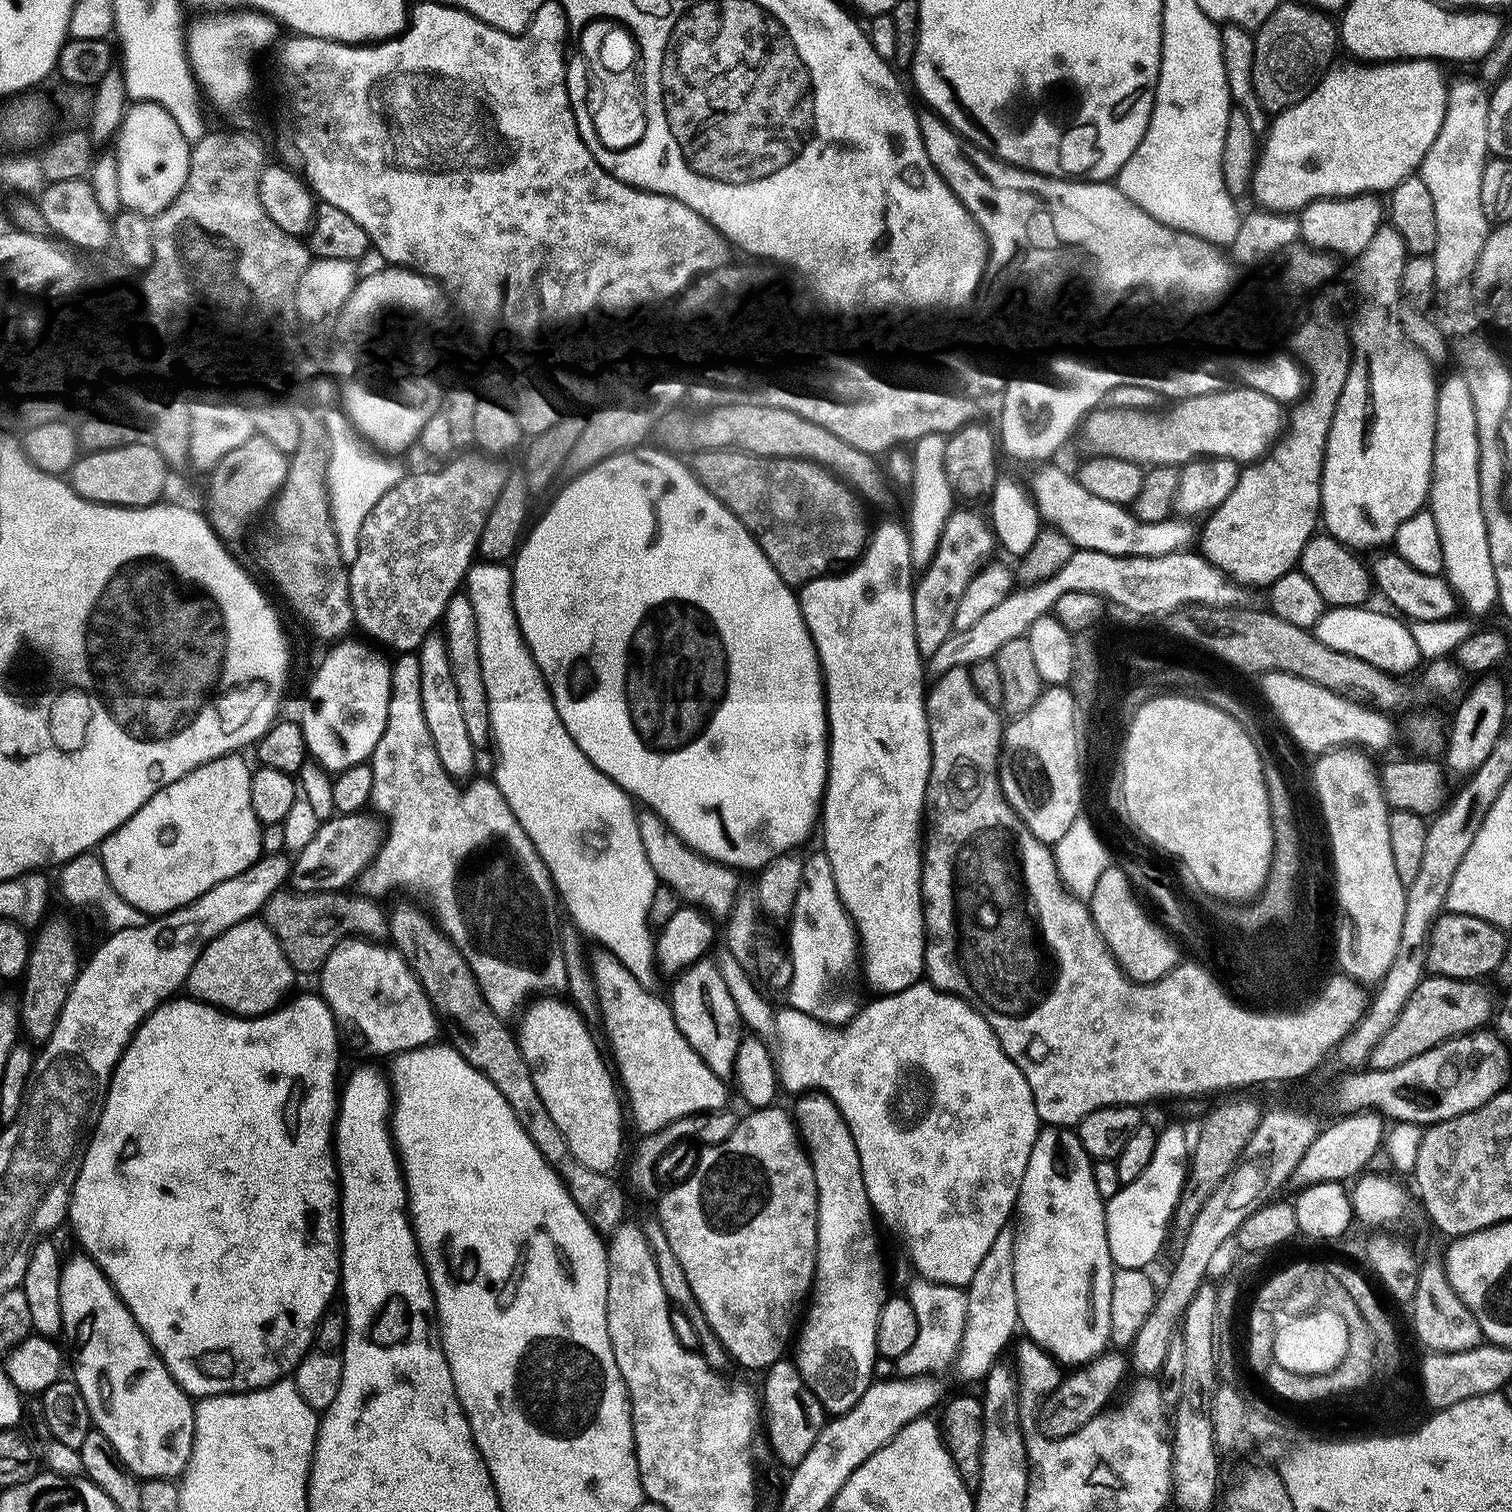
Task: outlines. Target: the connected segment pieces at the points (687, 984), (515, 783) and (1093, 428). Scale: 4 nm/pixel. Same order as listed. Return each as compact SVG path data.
M708 958L699 960L697 964L680 973L673 983L677 984L672 988L670 1003L678 1022L678 1030L686 1034L686 1042L690 1042L694 1050L698 1050L698 1058L702 1058L702 1062L706 1062L706 1066L710 1066L710 1070L714 1070L718 1078L728 1082L733 1079L736 1071L738 1050L746 1027L740 1020L738 1006L730 996L719 967L710 961Z
M491 562L477 563L469 570L466 581L466 595L470 598L470 602L474 602L474 614L478 614L478 642L480 643L480 653L482 654L482 674L486 678L486 694L488 695L488 709L490 710L490 722L492 723L490 740L494 748L496 744L496 752L500 755L496 760L494 783L499 788L500 793L506 798L510 810L514 810L514 814L518 818L522 830L526 830L530 842L534 842L538 855L541 856L545 866L548 867L559 899L562 901L563 911L568 911L572 915L573 922L586 935L597 940L600 943L597 945L603 951L617 956L621 963L625 964L632 972L645 974L644 972L648 972L651 968L655 969L657 967L655 957L656 941L654 939L654 932L648 929L648 915L651 914L652 903L656 900L658 881L654 870L650 866L650 862L646 862L646 850L642 850L642 834L638 830L638 822L641 817L636 813L637 805L634 803L632 797L620 789L609 776L597 770L594 762L590 762L590 758L586 758L586 754L582 754L582 750L578 750L578 742L574 742L574 738L570 738L570 730L566 730L566 726L558 714L556 703L552 697L552 691L548 689L548 683L544 681L542 670L538 666L538 662L534 662L532 651L528 649L528 643L524 641L524 635L520 629L518 614L516 613L516 599L514 598L515 585L514 572L511 567L505 566L504 564L493 564Z
M1239 386L1240 388L1234 388L1231 390L1225 390L1223 392L1215 392L1214 394L1206 394L1205 396L1199 396L1198 398L1190 398L1189 400L1181 400L1168 417L1158 415L1158 412L1152 413L1149 411L1140 411L1132 409L1096 409L1088 416L1088 419L1084 421L1082 425L1081 432L1078 436L1078 441L1084 451L1088 452L1087 455L1091 457L1112 457L1118 458L1120 461L1134 462L1143 468L1160 468L1160 467L1185 467L1192 463L1193 460L1203 460L1205 458L1209 460L1232 460L1234 463L1247 466L1250 464L1258 464L1273 448L1276 447L1278 441L1282 436L1282 429L1284 426L1284 421L1282 422L1282 416L1286 414L1285 405L1281 404L1279 400L1270 398L1266 394L1262 394L1258 390L1247 386Z

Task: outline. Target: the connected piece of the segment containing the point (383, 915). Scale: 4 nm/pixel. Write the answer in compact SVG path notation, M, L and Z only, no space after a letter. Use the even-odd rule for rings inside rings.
M281 890L272 898L270 898L268 904L266 904L263 913L262 919L265 924L268 925L270 930L274 930L274 938L278 938L278 942L282 946L282 950L286 954L286 958L290 962L292 969L297 972L297 974L304 974L304 972L312 972L312 974L319 973L320 969L324 967L324 963L330 958L330 954L339 946L342 942L347 940L370 940L373 942L384 942L389 939L390 936L390 916L387 911L383 912L379 908L377 901L372 898L367 898L366 896L360 894L355 894L356 896L348 896L352 894L345 894L344 892L298 892L295 890Z

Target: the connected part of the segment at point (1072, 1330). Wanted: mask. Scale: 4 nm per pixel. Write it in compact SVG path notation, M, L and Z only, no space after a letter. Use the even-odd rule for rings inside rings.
M1045 1127L1040 1133L1018 1205L1020 1228L1015 1229L1014 1282L1018 1290L1020 1328L1028 1331L1031 1343L1045 1348L1061 1365L1087 1366L1109 1351L1112 1339L1110 1302L1114 1294L1114 1278L1118 1271L1112 1262L1106 1230L1106 1201L1098 1194L1094 1161L1086 1154L1075 1131Z

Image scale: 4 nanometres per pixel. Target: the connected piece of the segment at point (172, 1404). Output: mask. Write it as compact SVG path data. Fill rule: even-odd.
M86 1255L65 1263L62 1314L64 1336L76 1351L74 1379L90 1406L93 1425L110 1438L124 1465L141 1481L179 1481L192 1461L196 1404L180 1389L104 1271Z

